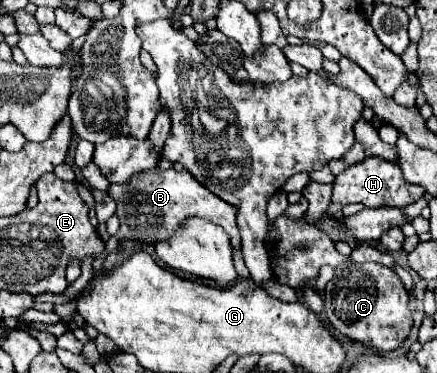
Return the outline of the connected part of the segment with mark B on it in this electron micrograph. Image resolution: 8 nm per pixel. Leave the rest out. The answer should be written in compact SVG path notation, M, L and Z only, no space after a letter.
M147 170L141 174L135 174L129 182L117 186L111 184L109 194L117 202L117 216L121 220L121 228L117 232L119 240L135 240L139 244L155 244L161 240L171 238L185 220L197 216L205 218L217 226L221 226L229 238L233 250L241 250L241 236L237 228L237 208L213 192L209 192L205 186L201 186L187 170Z

